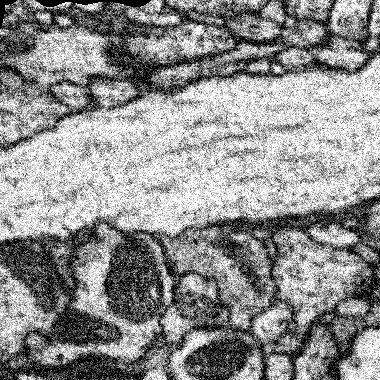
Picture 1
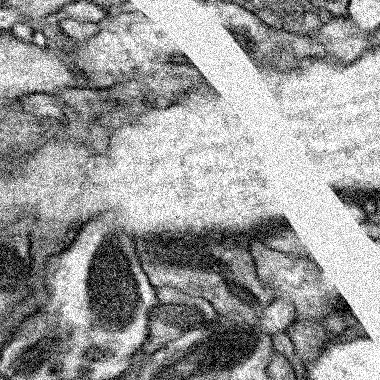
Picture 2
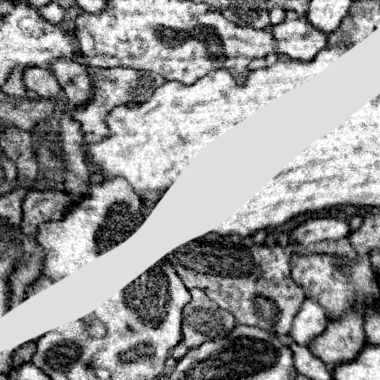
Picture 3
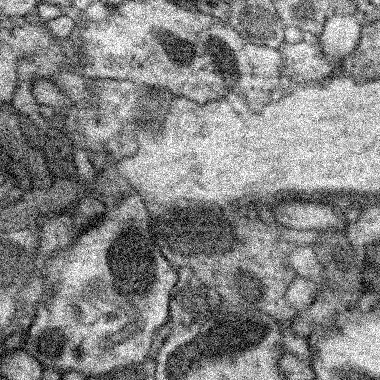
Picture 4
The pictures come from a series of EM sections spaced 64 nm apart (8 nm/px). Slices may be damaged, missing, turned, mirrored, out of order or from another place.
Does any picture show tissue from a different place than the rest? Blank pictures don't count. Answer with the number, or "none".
none

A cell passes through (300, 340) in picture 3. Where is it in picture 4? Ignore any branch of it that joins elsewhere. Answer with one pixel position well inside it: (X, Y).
(302, 293)

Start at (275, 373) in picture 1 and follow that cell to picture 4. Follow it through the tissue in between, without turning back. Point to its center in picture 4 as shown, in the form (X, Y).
(299, 372)

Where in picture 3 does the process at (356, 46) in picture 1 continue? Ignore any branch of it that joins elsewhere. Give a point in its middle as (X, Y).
(297, 40)

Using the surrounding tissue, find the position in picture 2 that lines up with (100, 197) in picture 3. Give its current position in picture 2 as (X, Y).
(98, 225)

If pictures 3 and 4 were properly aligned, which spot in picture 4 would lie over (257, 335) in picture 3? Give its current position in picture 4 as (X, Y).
(243, 316)

